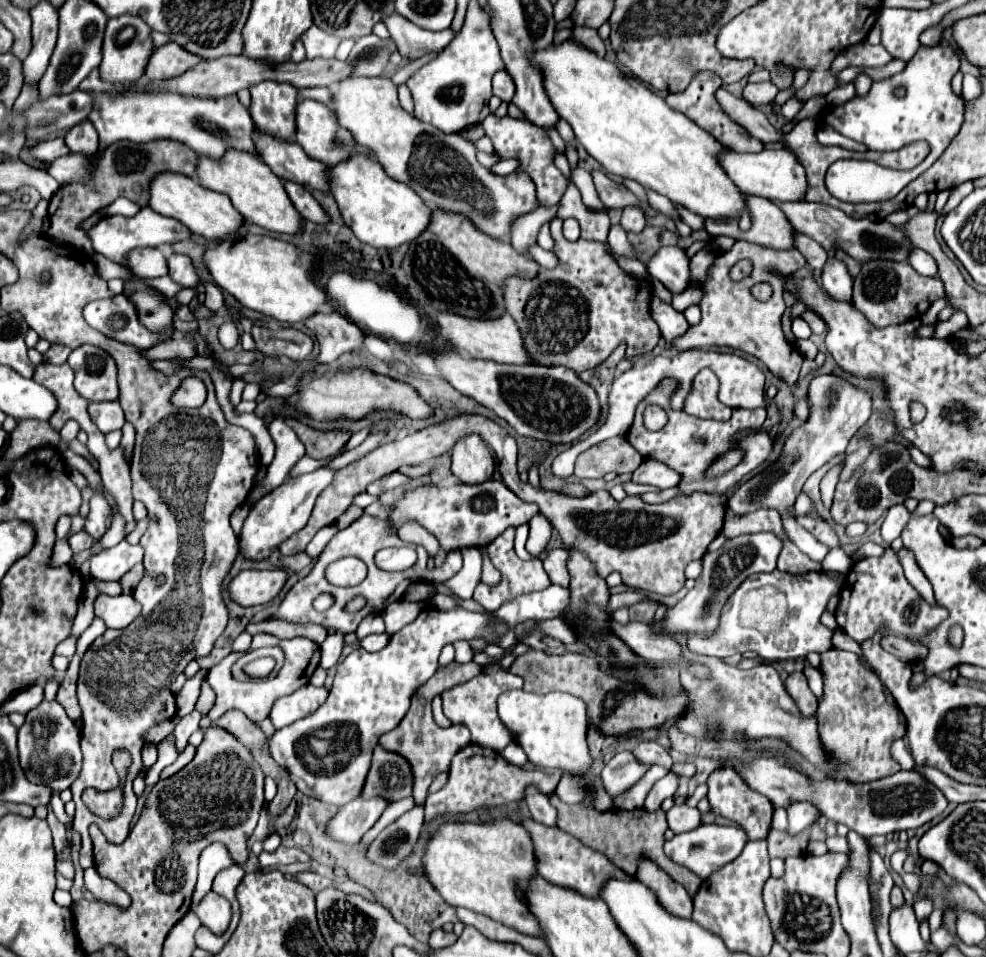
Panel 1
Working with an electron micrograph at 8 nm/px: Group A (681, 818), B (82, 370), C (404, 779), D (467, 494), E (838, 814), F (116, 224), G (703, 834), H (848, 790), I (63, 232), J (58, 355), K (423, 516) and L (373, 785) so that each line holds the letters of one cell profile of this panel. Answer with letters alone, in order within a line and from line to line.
A
B
C L
D K
E H
F
G
I
J

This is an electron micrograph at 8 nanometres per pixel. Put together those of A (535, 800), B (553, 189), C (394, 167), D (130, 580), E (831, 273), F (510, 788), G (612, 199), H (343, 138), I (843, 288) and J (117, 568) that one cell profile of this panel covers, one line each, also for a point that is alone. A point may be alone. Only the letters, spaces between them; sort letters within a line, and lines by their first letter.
A
B
C
D
E I
F
G
H
J

